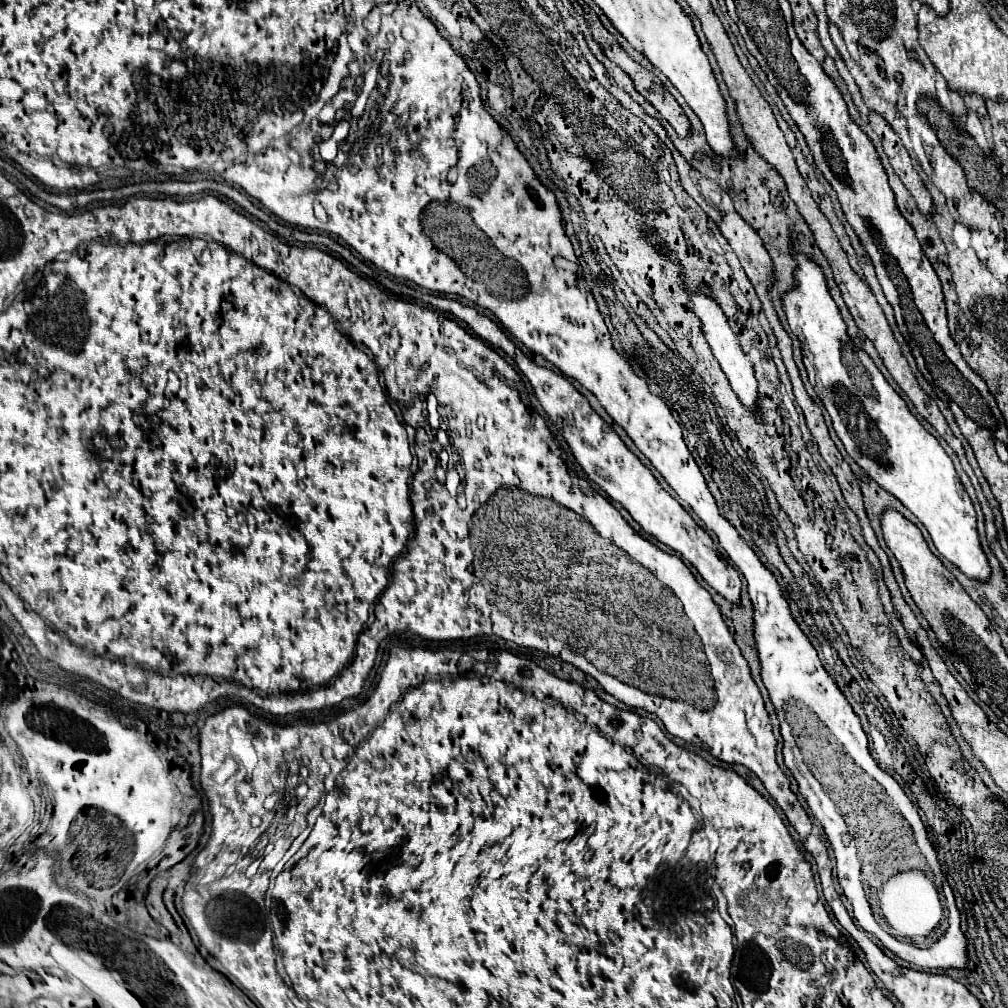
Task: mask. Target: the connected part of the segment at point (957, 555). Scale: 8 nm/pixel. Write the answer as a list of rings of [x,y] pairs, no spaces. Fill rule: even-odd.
[[[799,252],[795,254],[795,260],[799,264],[795,270],[797,284],[795,290],[783,296],[787,322],[791,332],[801,340],[805,352],[803,356],[809,356],[809,362],[817,370],[817,384],[813,384],[813,388],[827,408],[833,428],[847,454],[867,472],[871,480],[893,494],[907,510],[917,516],[917,520],[927,528],[935,548],[953,566],[957,566],[971,580],[987,582],[991,576],[991,566],[977,534],[977,514],[951,458],[945,454],[937,438],[919,424],[905,400],[891,388],[873,360],[861,350],[857,350],[857,356],[869,370],[873,386],[879,388],[879,398],[867,398],[851,382],[847,368],[841,362],[841,348],[851,340],[847,336],[839,308],[827,290],[823,270]]]

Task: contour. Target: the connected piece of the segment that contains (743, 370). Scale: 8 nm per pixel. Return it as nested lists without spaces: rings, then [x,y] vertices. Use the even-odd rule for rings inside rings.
[[[705,312],[705,316],[699,316],[699,320],[701,320],[703,336],[705,336],[705,340],[707,340],[709,348],[711,348],[711,352],[713,352],[713,356],[717,358],[721,370],[725,372],[725,376],[727,376],[733,392],[737,394],[739,402],[745,406],[745,410],[747,410],[759,424],[763,424],[765,420],[763,420],[763,416],[761,416],[759,410],[757,410],[759,392],[757,392],[757,378],[755,378],[755,372],[753,372],[753,364],[749,362],[747,354],[741,350],[739,338],[737,338],[735,332],[731,330],[725,314],[723,314],[723,312]]]

